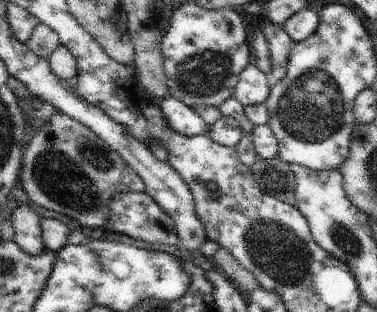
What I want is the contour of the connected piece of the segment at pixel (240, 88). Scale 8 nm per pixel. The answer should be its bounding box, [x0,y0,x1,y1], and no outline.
[234,64,273,107]

